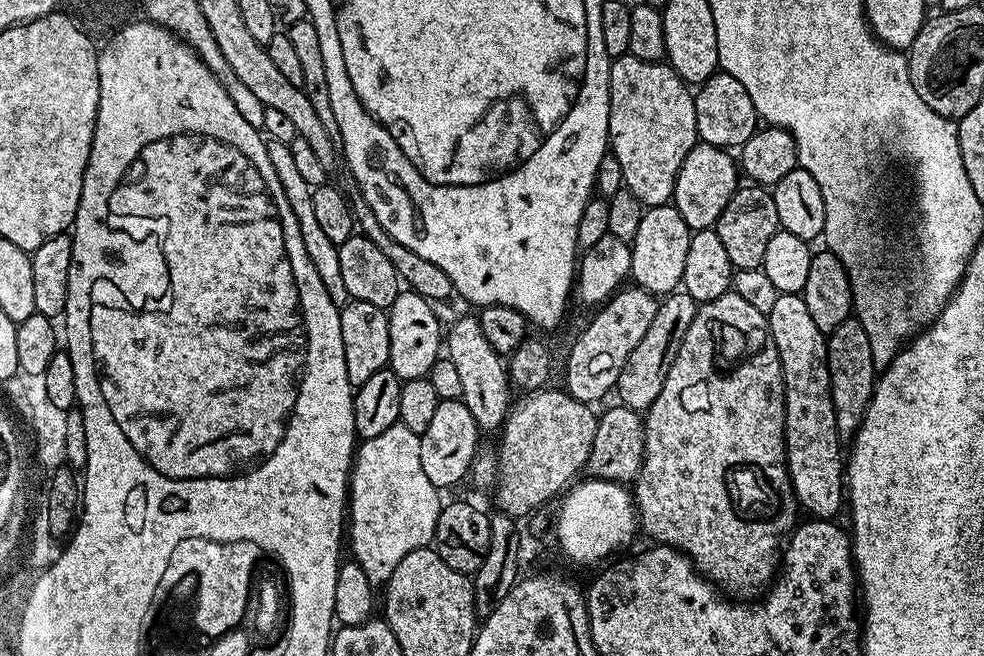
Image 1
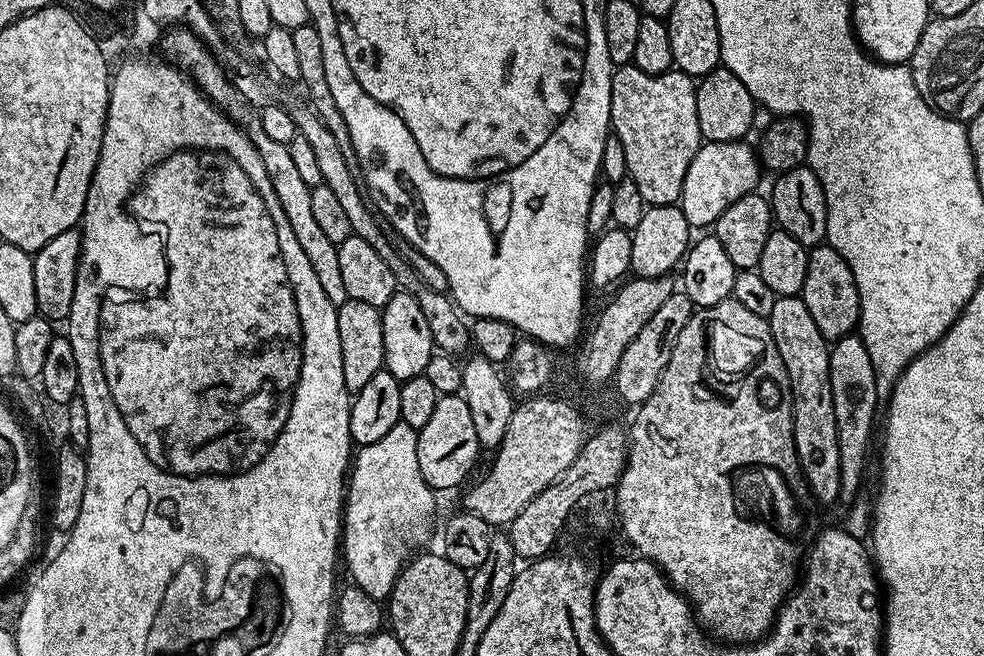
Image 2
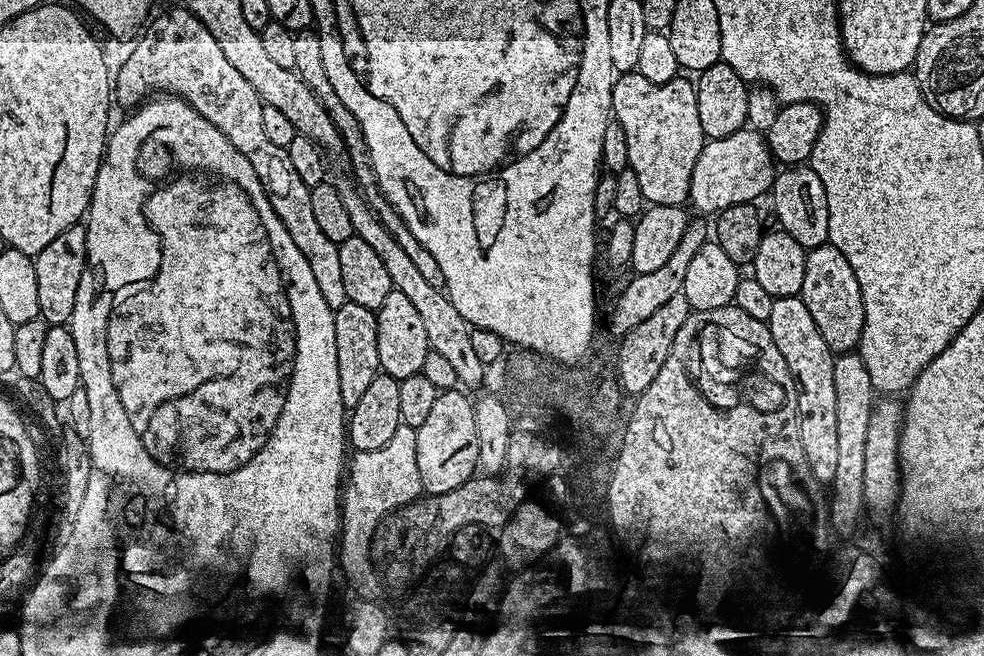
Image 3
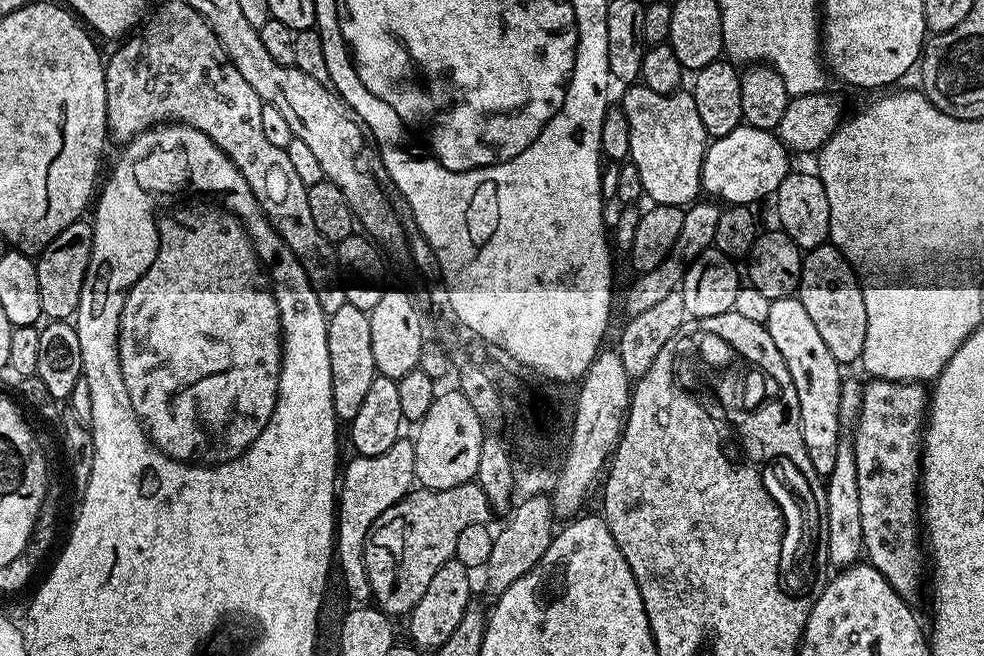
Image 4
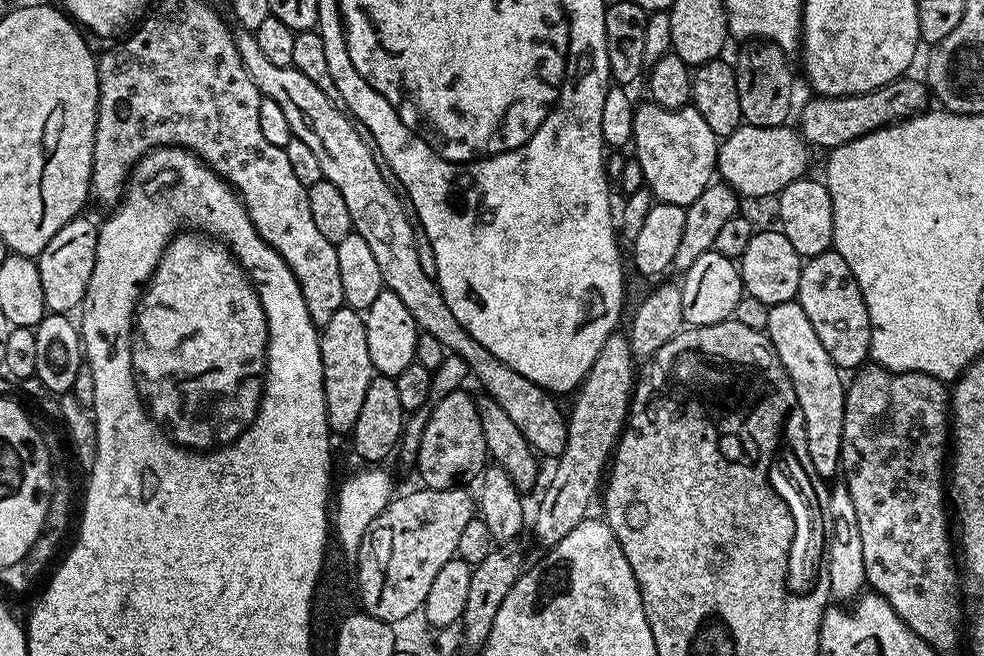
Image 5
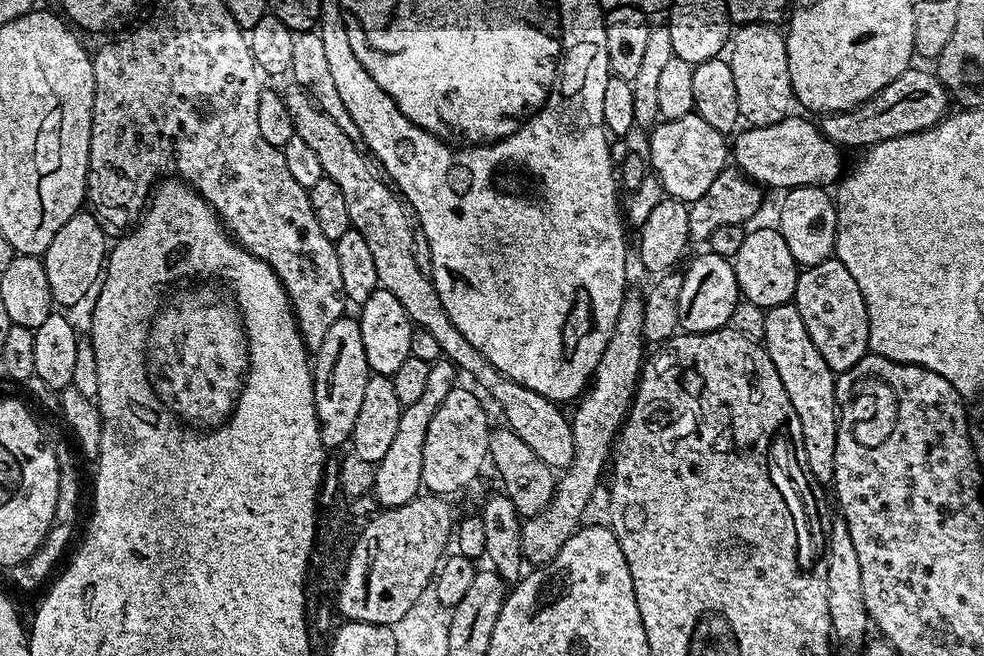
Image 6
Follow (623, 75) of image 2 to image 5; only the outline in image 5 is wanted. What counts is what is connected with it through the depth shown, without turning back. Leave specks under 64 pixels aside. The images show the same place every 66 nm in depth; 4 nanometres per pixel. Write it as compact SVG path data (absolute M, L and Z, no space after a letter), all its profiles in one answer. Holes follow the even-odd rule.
M651 102L639 105L634 114L632 144L636 148L634 159L642 166L645 185L651 188L659 203L687 208L717 175L718 138L694 107L663 108Z

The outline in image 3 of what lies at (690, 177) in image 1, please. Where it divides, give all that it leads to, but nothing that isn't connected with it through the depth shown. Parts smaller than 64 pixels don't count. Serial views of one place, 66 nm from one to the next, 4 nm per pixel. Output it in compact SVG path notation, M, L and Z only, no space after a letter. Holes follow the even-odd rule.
M745 126L726 138L708 140L698 162L694 162L694 174L690 178L688 200L700 212L718 214L731 204L750 204L771 189L776 180L778 165L772 158L767 139L761 133Z

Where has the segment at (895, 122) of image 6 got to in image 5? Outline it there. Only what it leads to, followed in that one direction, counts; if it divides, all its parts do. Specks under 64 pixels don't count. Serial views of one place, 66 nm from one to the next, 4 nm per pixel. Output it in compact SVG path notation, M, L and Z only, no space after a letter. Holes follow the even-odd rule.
M901 78L882 86L877 92L863 92L857 96L813 95L800 112L798 131L813 149L831 150L854 138L865 136L868 132L874 132L883 125L891 124L897 118L923 113L930 104L925 81L908 79Z

